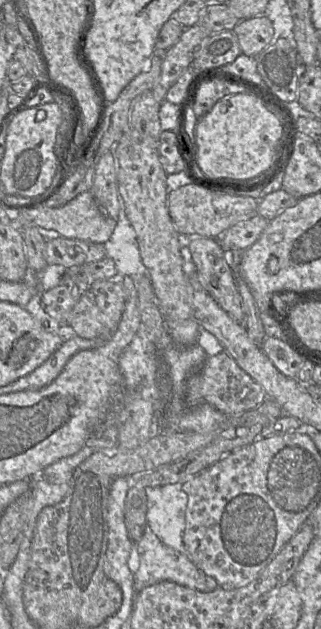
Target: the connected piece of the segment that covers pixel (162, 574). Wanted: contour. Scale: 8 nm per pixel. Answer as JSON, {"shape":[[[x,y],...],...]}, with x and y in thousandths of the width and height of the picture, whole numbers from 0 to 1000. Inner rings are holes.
{"shape":[[[461,833],[430,863],[430,881],[433,901],[442,901],[449,911],[455,911],[455,916],[445,916],[455,917],[455,921],[442,921],[445,928],[439,938],[505,924],[533,924],[626,941],[664,940],[682,932],[664,919],[629,911],[589,889],[583,881],[561,879],[533,870],[517,868],[477,847]]]}

